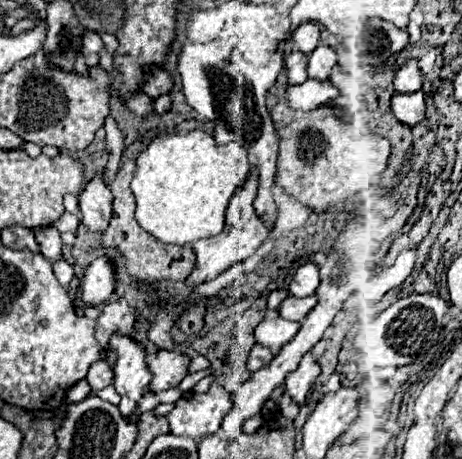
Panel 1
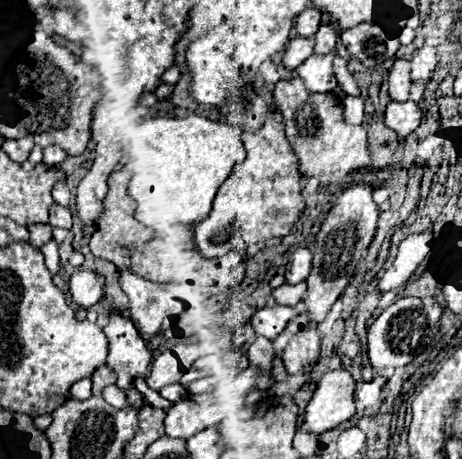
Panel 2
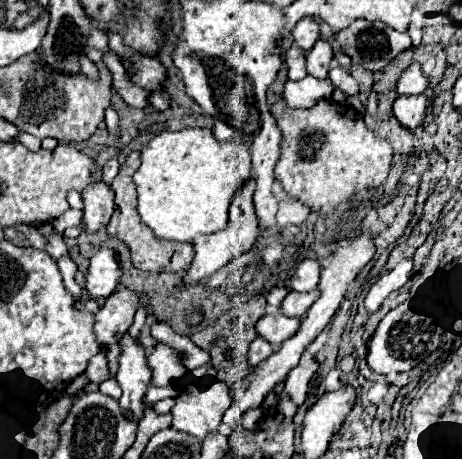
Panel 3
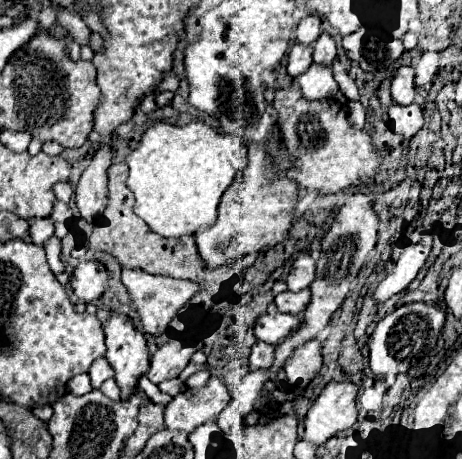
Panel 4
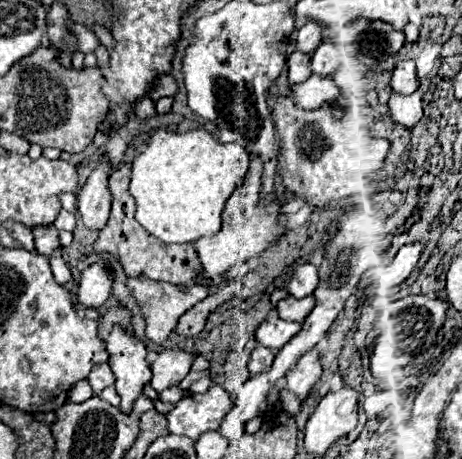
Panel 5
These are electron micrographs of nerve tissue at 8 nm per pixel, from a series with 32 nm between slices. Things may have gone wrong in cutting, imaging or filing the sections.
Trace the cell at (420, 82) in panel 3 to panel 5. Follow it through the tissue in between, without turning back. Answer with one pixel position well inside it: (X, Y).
(405, 80)

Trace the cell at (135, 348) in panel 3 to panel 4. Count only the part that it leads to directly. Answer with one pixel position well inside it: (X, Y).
(127, 350)

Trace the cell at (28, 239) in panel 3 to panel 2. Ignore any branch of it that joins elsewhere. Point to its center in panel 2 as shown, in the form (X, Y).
(5, 230)

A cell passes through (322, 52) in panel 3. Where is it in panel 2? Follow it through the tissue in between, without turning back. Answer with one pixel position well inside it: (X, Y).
(325, 40)

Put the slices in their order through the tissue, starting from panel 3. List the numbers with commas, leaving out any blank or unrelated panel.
3, 1, 5, 4, 2

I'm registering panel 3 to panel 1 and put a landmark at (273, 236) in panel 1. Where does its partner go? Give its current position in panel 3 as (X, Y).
(273, 230)

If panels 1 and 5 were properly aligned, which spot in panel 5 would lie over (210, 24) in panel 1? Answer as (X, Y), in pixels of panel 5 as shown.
(211, 24)

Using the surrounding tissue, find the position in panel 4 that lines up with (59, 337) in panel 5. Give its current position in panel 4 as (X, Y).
(58, 331)

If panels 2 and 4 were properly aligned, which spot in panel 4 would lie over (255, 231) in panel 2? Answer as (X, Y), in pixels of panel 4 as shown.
(257, 237)

